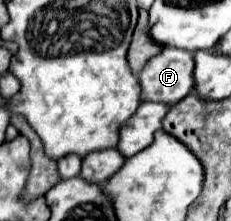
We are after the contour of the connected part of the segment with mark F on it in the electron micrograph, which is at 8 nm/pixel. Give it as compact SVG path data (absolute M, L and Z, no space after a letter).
M162 47L140 71L140 99L164 105L182 101L194 85L194 55L184 49Z

